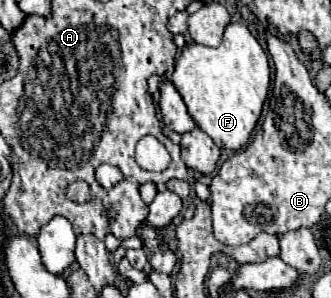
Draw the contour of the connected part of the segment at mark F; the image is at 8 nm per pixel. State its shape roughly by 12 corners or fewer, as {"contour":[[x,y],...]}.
{"contour":[[244,24],[182,48],[172,84],[220,148],[248,142],[268,56]]}

